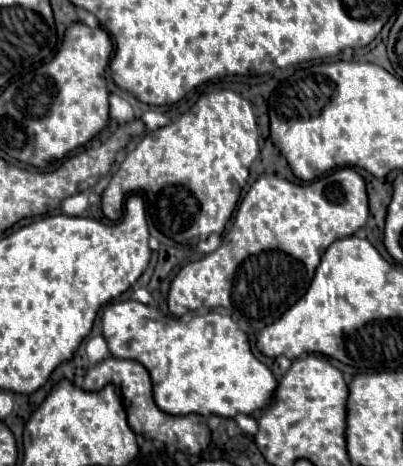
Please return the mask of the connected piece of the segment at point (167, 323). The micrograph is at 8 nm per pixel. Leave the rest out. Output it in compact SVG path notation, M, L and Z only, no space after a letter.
M119 301L109 303L103 309L103 337L109 345L113 357L139 361L151 375L153 397L161 411L169 415L197 413L203 417L219 415L233 419L235 415L253 415L257 409L265 409L273 403L277 379L271 369L263 365L251 351L249 337L239 329L239 325L229 315L207 313L203 317L193 317L191 321L181 321L177 317L167 317L151 305L139 301Z

